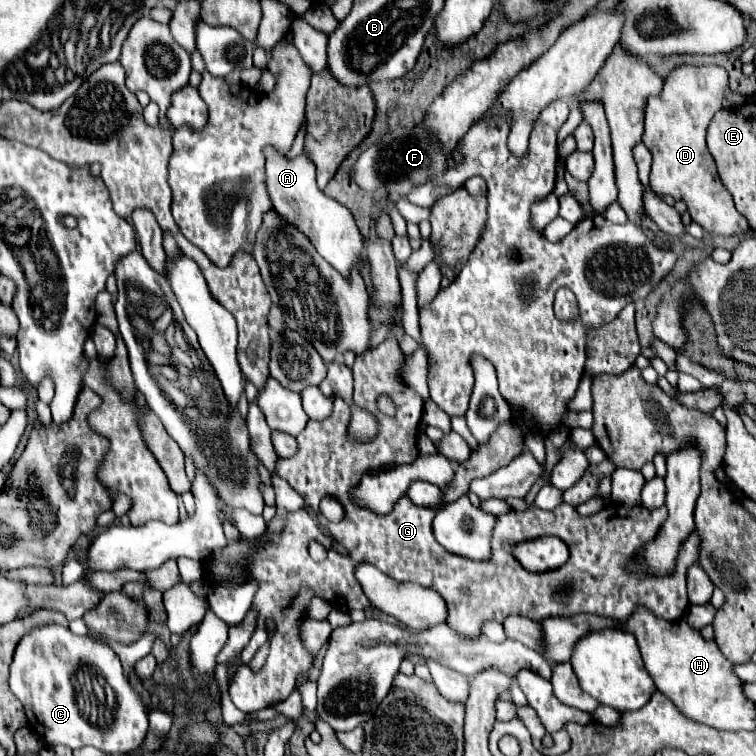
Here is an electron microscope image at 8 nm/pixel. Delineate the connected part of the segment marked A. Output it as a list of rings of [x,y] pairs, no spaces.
[[[266,146],[266,190],[272,200],[272,206],[286,218],[290,224],[298,226],[318,248],[324,260],[328,260],[344,276],[352,266],[360,266],[362,260],[362,234],[356,228],[356,222],[350,210],[326,196],[316,184],[316,168],[312,160],[302,150],[298,156],[282,156],[276,148]]]

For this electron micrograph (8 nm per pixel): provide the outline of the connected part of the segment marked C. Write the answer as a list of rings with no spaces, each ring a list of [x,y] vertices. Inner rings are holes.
[[[58,624],[34,628],[18,642],[14,660],[10,664],[10,690],[22,702],[28,716],[28,726],[32,724],[32,728],[48,746],[62,744],[72,750],[80,746],[96,746],[110,754],[126,754],[138,748],[148,732],[146,706],[142,698],[134,692],[134,688],[128,684],[128,680],[124,678],[120,660],[114,654],[114,650],[106,644],[90,640],[88,636],[76,636],[68,628]],[[94,686],[104,686],[102,700],[92,698],[92,696],[100,696],[98,688]]]

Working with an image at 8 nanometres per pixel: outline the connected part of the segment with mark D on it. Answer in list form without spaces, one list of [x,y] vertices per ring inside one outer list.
[[[680,66],[674,68],[664,80],[664,88],[658,96],[650,96],[646,102],[646,130],[642,142],[652,150],[652,172],[650,184],[654,192],[668,194],[674,200],[682,200],[692,214],[692,220],[698,222],[704,230],[718,236],[740,236],[750,232],[748,220],[736,210],[730,192],[726,192],[722,180],[716,176],[714,158],[706,148],[706,128],[712,116],[722,110],[724,96],[728,92],[728,72],[722,66]]]

